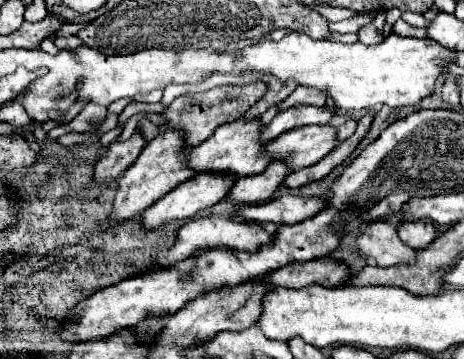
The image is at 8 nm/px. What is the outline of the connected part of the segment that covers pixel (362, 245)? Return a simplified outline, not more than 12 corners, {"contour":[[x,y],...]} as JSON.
{"contour":[[385,220],[365,224],[355,240],[379,266],[405,264],[415,250]]}

